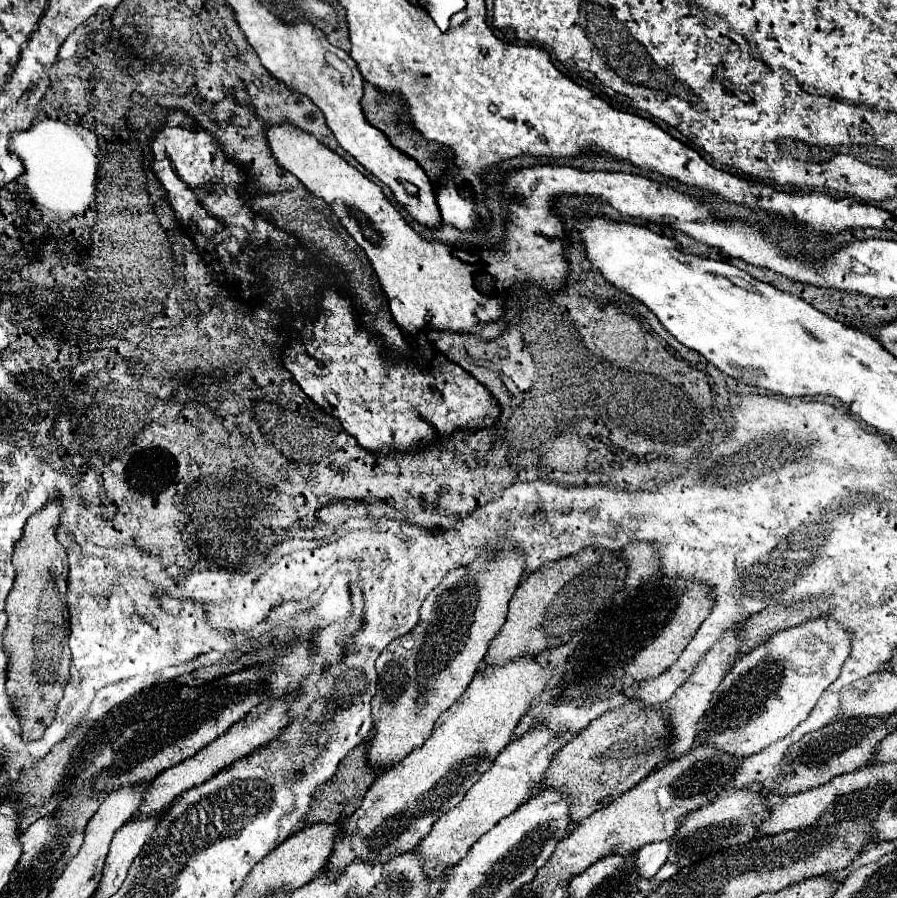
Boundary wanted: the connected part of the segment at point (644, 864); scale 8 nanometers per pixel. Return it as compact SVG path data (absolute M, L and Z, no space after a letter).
M661 840L655 844L645 844L637 852L637 862L635 868L639 868L639 874L643 878L653 878L659 868L667 862L667 856L671 852L671 840Z

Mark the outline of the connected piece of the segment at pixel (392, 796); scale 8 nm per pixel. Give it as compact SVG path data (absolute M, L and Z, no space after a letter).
M519 656L501 666L479 670L459 700L439 716L425 744L379 774L361 808L347 818L347 836L335 844L335 856L331 856L327 868L343 868L355 858L375 864L375 860L389 860L399 852L413 850L431 832L433 824L457 806L479 776L487 772L551 676L553 666L539 656Z

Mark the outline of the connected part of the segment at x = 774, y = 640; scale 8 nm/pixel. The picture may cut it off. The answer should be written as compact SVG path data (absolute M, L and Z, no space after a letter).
M819 616L777 632L765 644L737 658L729 674L723 678L723 684L719 684L719 688L715 690L715 696L703 720L699 720L699 736L695 744L719 744L719 748L735 752L735 756L743 758L757 754L769 744L791 734L815 708L825 688L837 680L843 662L851 654L853 636L855 634L851 630L843 630L843 626L835 618Z

